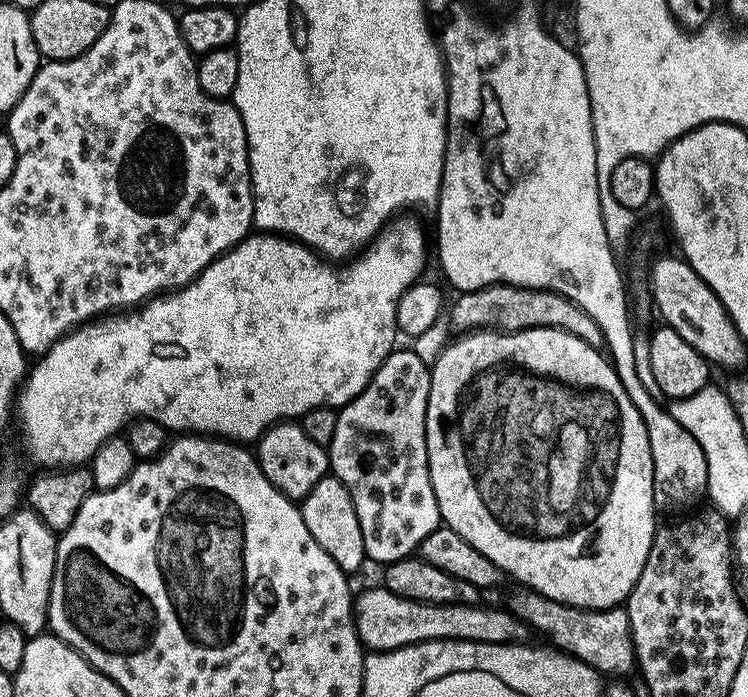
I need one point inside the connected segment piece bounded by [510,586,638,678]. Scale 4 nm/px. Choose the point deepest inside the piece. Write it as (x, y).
(601, 637)

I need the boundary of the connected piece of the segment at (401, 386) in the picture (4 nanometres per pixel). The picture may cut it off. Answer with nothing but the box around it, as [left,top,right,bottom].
[326,350,442,566]

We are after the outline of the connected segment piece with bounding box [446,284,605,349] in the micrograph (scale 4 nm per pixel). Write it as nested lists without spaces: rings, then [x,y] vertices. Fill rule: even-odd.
[[[491,284],[490,286],[482,286],[473,292],[461,292],[455,298],[457,300],[453,304],[451,301],[446,313],[450,318],[451,327],[460,334],[477,330],[521,332],[531,328],[553,328],[554,330],[562,330],[566,334],[574,334],[574,338],[582,338],[582,342],[586,342],[586,346],[591,348],[603,349],[605,347],[602,326],[598,326],[598,322],[594,322],[594,318],[590,318],[590,314],[586,314],[586,310],[582,310],[582,306],[578,306],[574,302],[570,302],[570,298],[566,298],[562,294],[554,294],[550,290],[519,288],[513,284]]]

